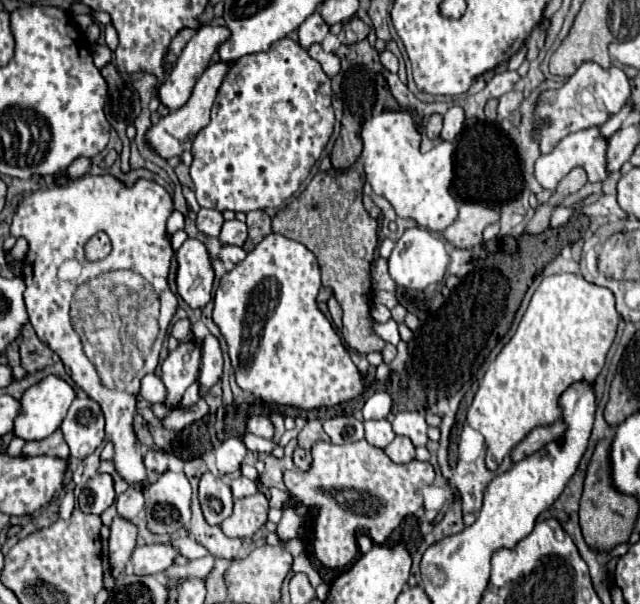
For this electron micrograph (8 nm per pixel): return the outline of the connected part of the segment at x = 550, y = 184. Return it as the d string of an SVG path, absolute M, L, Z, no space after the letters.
M585 129L585 131L577 131L567 135L551 153L541 155L535 161L535 179L539 181L539 185L543 189L553 191L557 187L557 183L573 169L573 167L581 167L586 170L588 181L591 183L602 182L609 173L606 170L605 155L607 155L607 141L599 135L599 129Z

